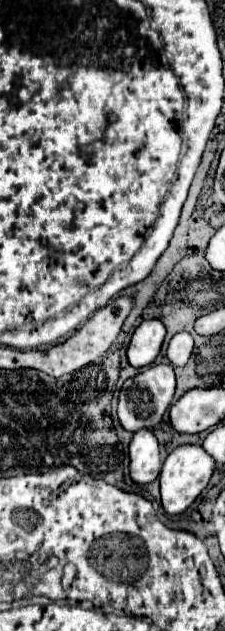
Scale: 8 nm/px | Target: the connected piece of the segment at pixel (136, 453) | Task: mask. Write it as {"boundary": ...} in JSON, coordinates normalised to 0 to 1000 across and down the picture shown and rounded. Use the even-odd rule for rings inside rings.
{"boundary":[[[622,681],[596,688],[578,707],[578,758],[604,767],[667,767],[702,758],[720,729],[711,729],[711,710],[702,697],[667,681]]]}

